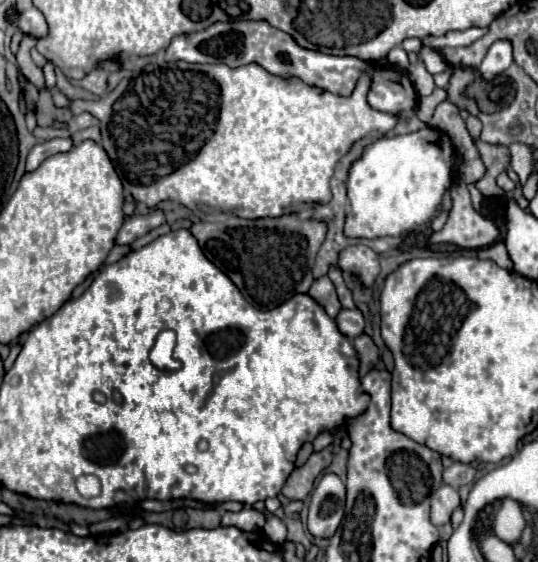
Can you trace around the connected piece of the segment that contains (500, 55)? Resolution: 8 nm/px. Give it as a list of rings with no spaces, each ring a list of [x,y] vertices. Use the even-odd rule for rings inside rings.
[[[500,40],[494,42],[486,54],[486,58],[480,64],[480,74],[484,80],[494,80],[498,74],[502,74],[512,64],[512,46],[508,42]]]

